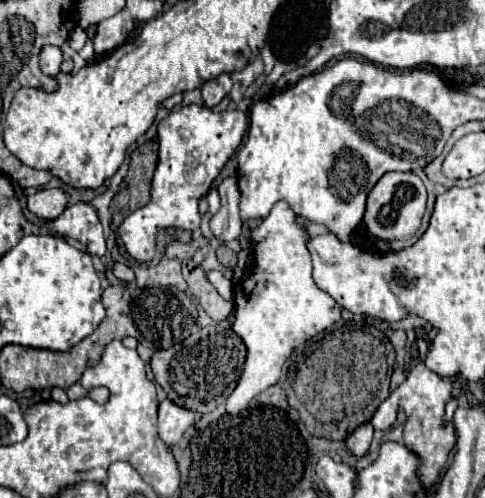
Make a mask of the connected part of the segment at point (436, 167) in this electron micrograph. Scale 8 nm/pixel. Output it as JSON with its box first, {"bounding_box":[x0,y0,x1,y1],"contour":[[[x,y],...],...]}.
{"bounding_box":[423,156,455,188],"contour":[[[443,156],[435,158],[435,160],[433,160],[431,164],[427,164],[423,170],[425,170],[425,174],[427,174],[427,178],[429,178],[429,180],[439,182],[439,184],[443,184],[443,186],[451,188],[451,186],[455,186],[455,180],[449,180],[449,178],[445,178],[445,176],[441,174],[441,162],[443,162]]]}

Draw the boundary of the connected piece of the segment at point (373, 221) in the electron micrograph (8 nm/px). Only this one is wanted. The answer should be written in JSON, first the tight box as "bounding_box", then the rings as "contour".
{"bounding_box":[363,172,427,242],"contour":[[[385,172],[367,196],[367,210],[365,210],[363,222],[375,238],[381,238],[387,242],[407,240],[421,226],[421,218],[425,214],[425,202],[427,202],[425,184],[421,182],[421,178],[417,174],[413,174],[413,172]]]}

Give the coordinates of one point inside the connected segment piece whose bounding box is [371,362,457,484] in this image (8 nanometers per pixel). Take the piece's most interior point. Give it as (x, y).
(422, 396)

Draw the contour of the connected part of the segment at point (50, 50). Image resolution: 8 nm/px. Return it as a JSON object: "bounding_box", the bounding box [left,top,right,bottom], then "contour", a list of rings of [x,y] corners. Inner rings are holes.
{"bounding_box":[39,46,63,76],"contour":[[[45,46],[39,54],[39,62],[41,62],[41,72],[47,76],[55,76],[59,72],[59,66],[63,62],[61,50],[57,46]]]}

